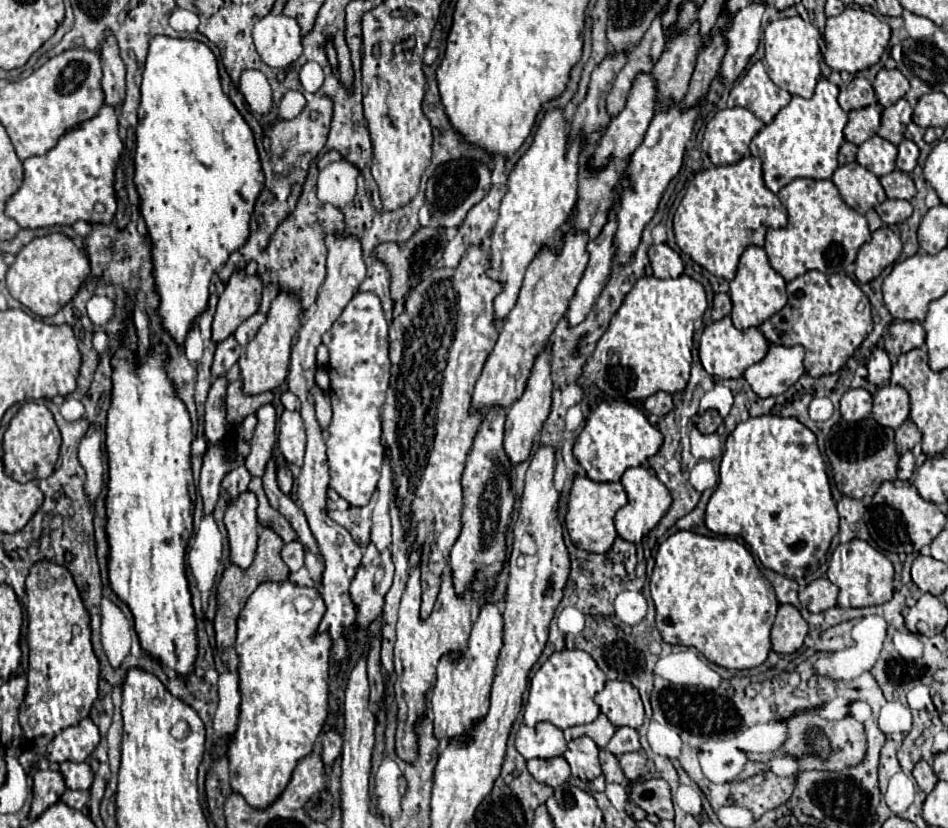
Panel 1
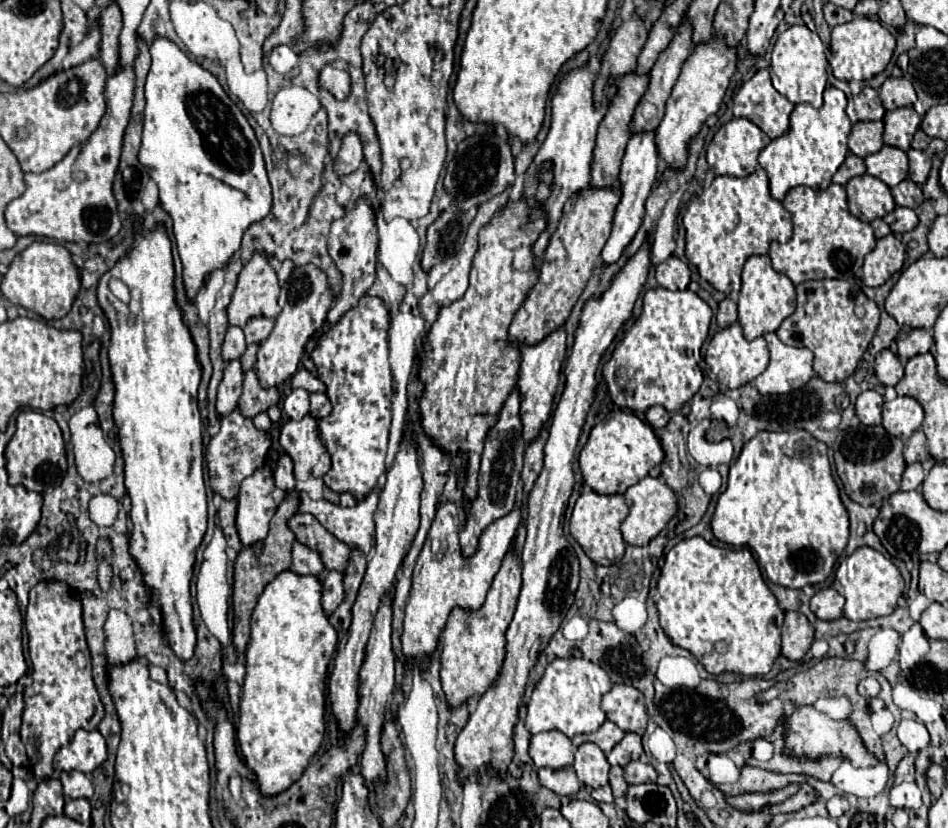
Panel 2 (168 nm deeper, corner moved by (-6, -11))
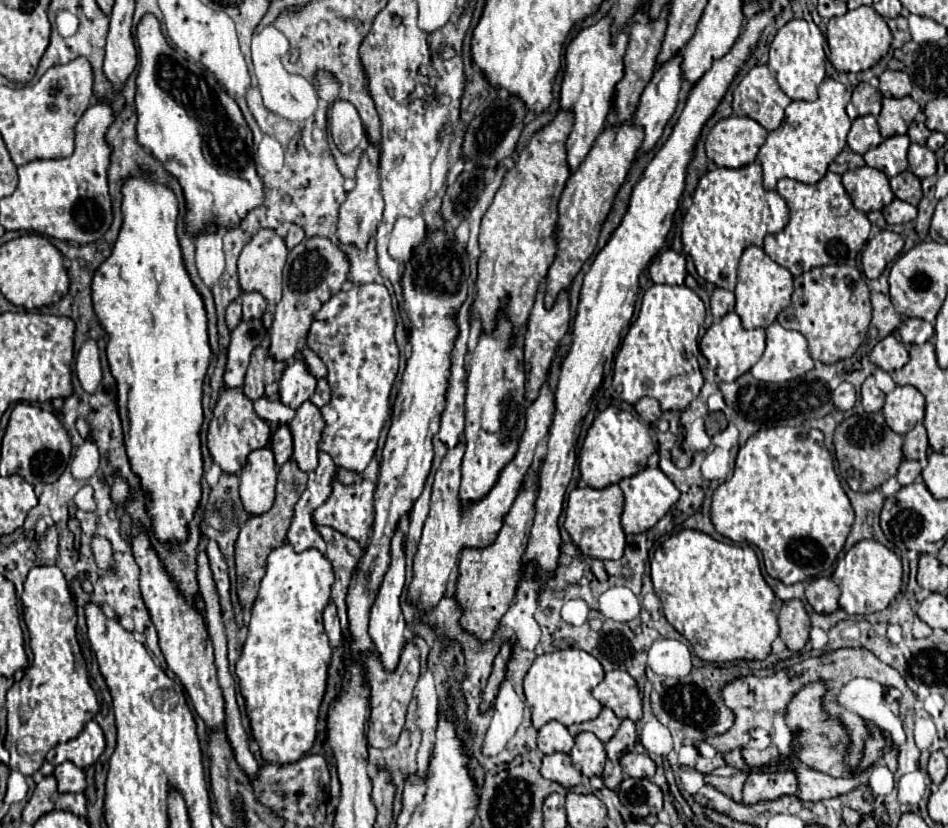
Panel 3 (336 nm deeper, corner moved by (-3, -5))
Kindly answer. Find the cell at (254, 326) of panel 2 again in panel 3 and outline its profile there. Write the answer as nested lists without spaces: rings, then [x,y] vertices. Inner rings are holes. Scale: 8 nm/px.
[[[242,293],[242,313],[244,321],[250,321],[252,317],[262,319],[266,311],[266,301],[260,293]]]

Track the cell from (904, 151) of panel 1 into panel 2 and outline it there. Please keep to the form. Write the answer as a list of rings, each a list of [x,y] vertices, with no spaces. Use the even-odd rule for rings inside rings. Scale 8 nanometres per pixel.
[[[909,149],[909,179],[915,183],[925,183],[931,171],[931,159],[925,151]]]

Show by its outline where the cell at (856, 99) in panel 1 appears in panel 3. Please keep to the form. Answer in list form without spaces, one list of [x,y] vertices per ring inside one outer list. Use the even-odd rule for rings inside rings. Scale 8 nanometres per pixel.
[[[858,83],[846,107],[846,112],[851,120],[864,115],[876,117],[880,113],[880,105],[882,105],[880,91],[868,83]]]

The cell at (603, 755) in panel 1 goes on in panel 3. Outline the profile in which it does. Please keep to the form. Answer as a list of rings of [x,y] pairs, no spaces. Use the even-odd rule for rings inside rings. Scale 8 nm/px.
[[[606,761],[606,769],[604,769],[604,773],[602,773],[602,779],[604,779],[604,783],[606,783],[608,789],[618,789],[620,781],[624,779],[624,773],[622,773],[620,763],[616,763],[616,761]]]

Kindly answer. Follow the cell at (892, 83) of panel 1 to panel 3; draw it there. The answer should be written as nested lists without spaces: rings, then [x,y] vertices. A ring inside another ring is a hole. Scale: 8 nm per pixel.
[[[884,71],[880,77],[880,93],[884,97],[894,97],[894,99],[902,99],[906,95],[910,95],[912,91],[912,83],[910,77],[904,71]]]

